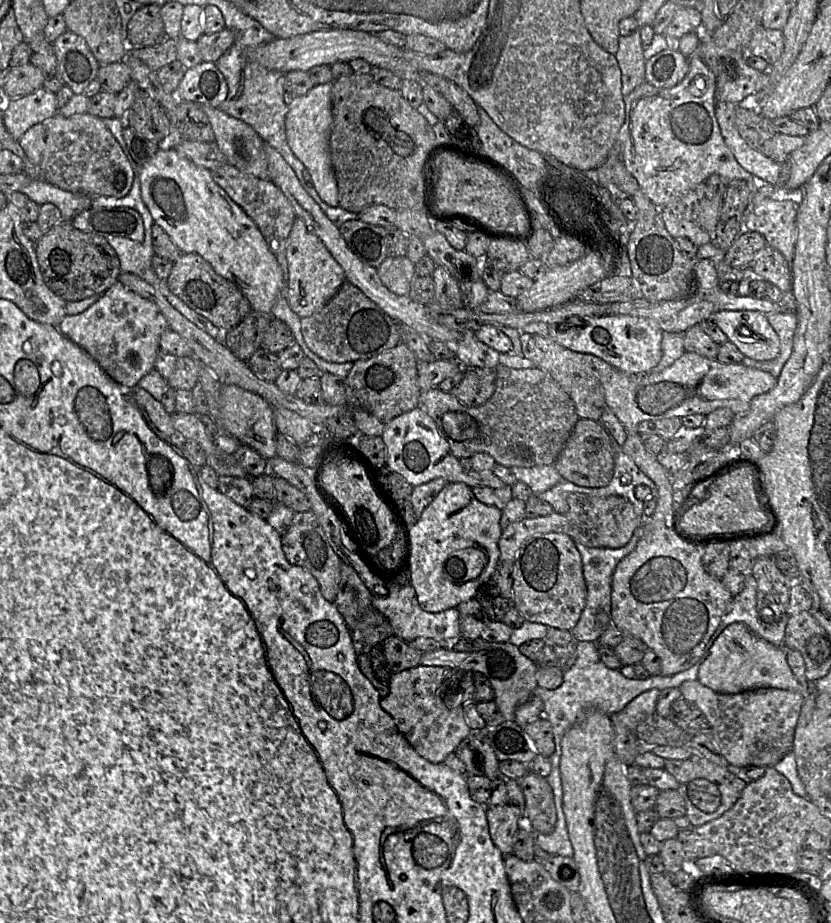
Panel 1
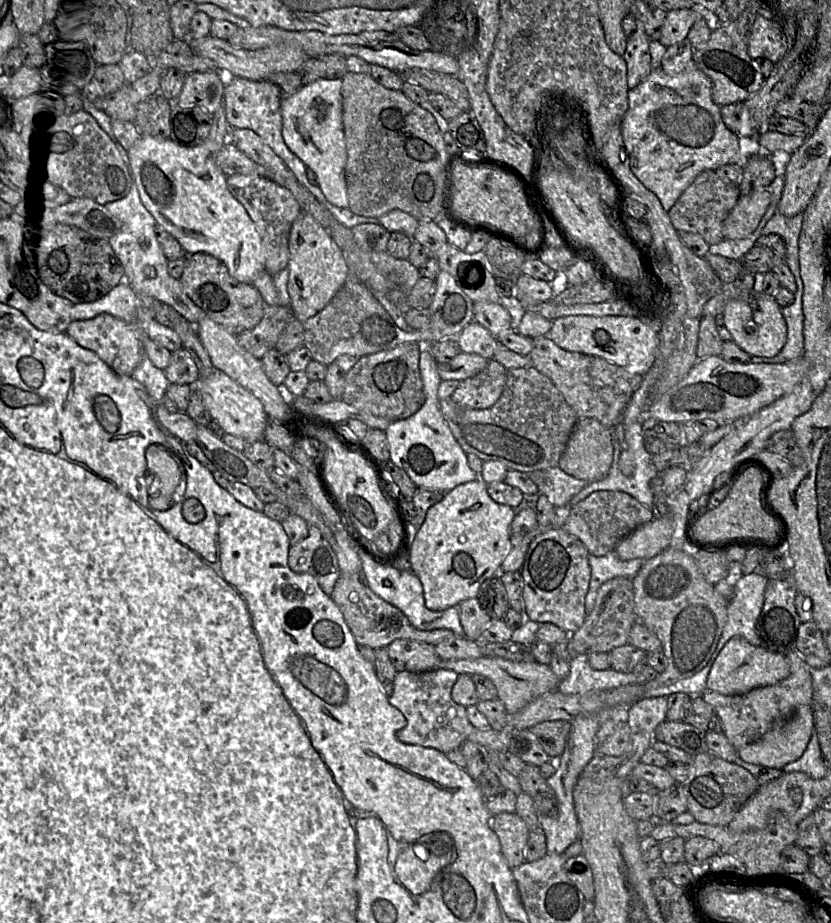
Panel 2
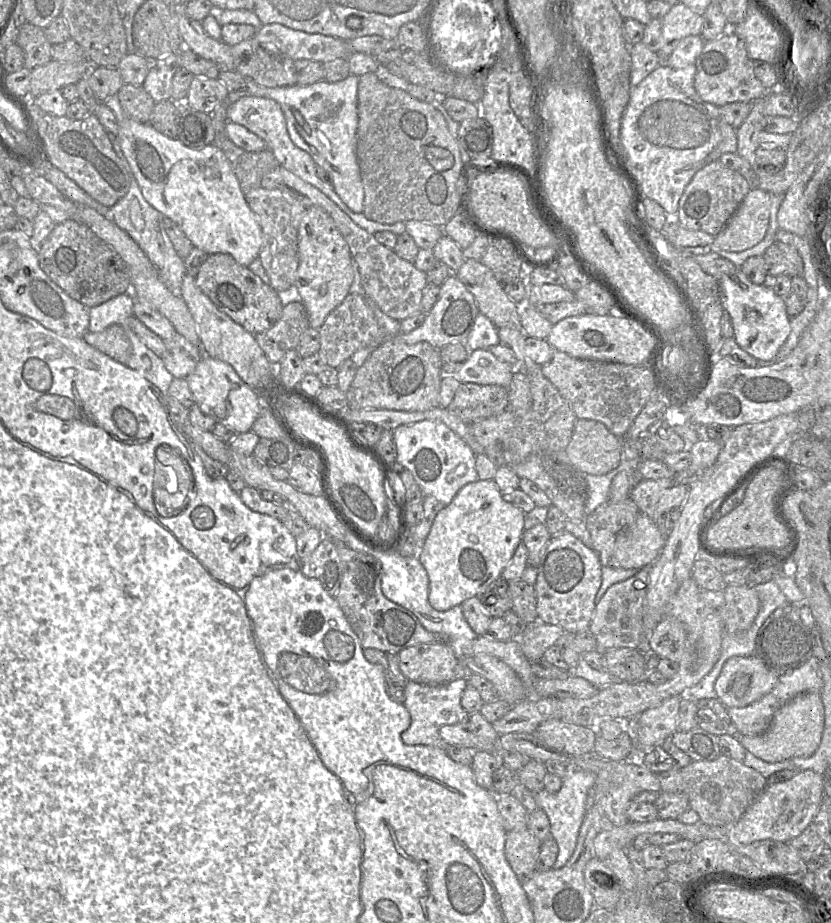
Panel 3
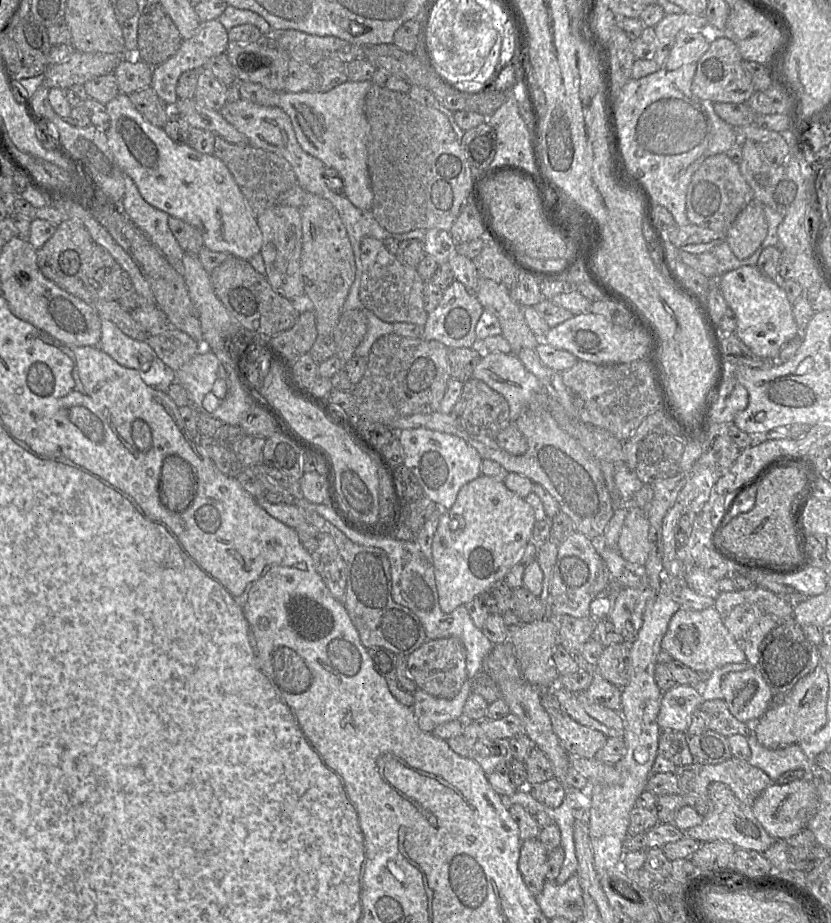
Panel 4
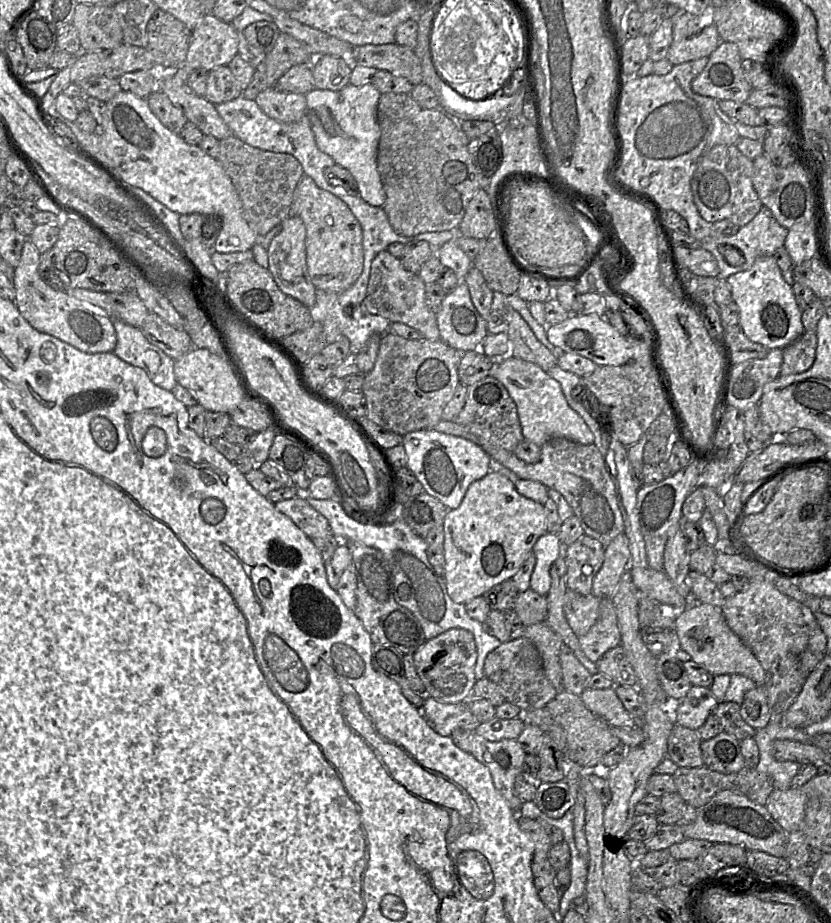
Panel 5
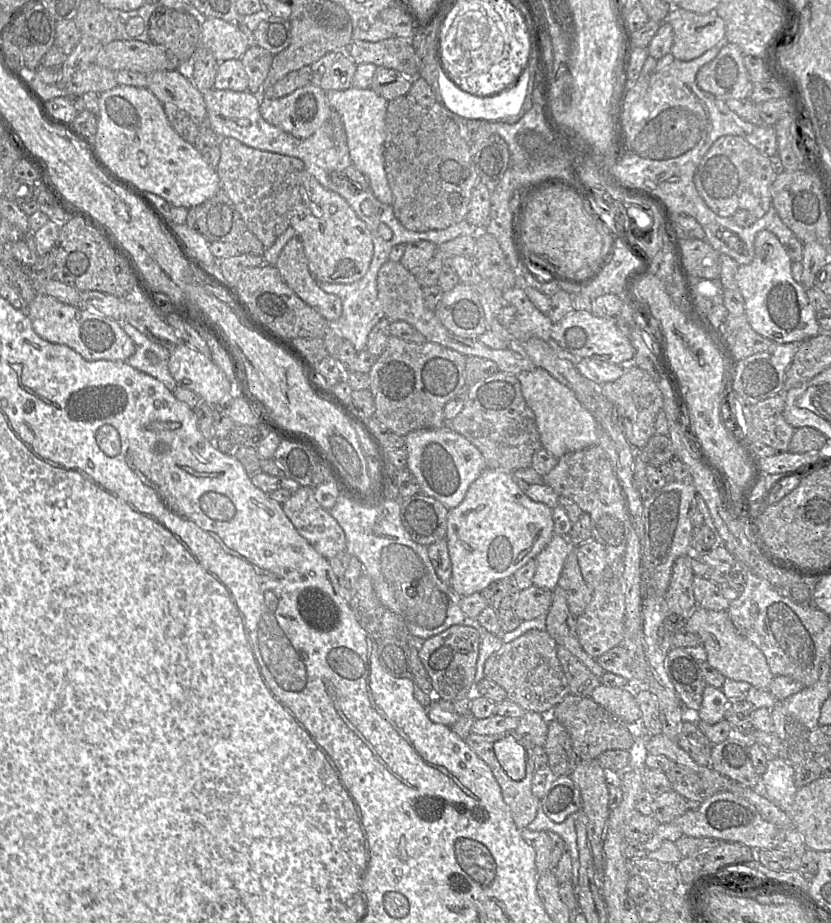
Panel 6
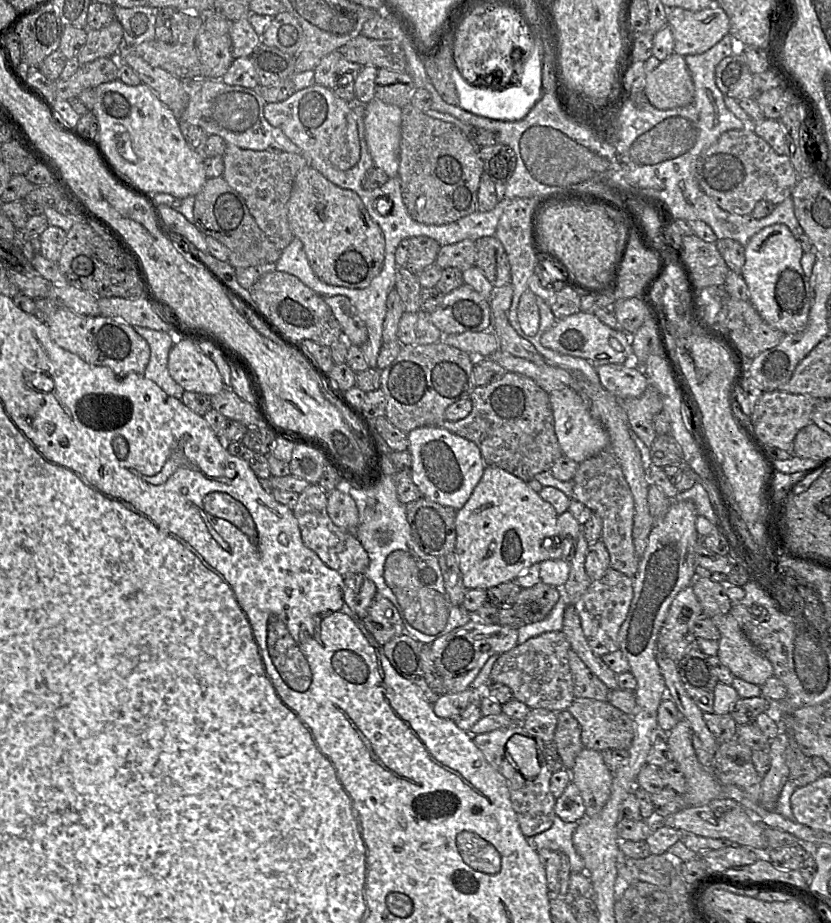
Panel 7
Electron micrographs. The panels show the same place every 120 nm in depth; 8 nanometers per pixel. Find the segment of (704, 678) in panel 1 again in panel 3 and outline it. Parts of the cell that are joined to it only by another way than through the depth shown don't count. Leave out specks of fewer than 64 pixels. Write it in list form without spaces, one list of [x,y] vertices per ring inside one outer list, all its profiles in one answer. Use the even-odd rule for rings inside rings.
[[[734,656],[725,662],[714,688],[726,708],[745,707],[768,694],[777,681],[756,656]]]

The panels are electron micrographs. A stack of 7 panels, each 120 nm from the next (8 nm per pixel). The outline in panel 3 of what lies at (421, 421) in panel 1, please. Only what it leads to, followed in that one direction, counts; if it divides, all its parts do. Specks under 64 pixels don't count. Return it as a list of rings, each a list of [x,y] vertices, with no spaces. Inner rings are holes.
[[[421,420],[396,427],[393,431],[396,462],[407,469],[424,496],[433,496],[448,505],[466,484],[477,481],[475,454],[470,446],[442,422]]]

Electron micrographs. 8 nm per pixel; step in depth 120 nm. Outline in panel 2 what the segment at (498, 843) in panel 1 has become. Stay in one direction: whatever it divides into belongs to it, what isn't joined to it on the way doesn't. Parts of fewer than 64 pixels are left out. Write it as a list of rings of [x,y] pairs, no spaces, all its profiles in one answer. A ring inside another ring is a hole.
[[[504,812],[492,815],[491,827],[499,839],[502,855],[508,866],[512,869],[524,863],[524,847],[530,830],[526,823],[515,812]]]

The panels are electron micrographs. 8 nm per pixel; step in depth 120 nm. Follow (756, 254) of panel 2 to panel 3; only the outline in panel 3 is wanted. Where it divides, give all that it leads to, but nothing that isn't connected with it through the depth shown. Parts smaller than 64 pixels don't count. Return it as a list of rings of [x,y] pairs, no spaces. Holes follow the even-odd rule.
[[[776,240],[763,254],[768,274],[803,277],[804,264],[797,249],[787,243]]]

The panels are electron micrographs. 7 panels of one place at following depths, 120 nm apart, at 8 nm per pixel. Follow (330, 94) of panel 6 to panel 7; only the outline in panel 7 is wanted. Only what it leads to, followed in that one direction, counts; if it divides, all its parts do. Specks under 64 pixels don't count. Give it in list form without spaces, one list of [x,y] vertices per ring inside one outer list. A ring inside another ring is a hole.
[[[374,97],[363,106],[364,138],[374,167],[383,170],[389,178],[398,176],[399,146],[401,140],[401,108]]]

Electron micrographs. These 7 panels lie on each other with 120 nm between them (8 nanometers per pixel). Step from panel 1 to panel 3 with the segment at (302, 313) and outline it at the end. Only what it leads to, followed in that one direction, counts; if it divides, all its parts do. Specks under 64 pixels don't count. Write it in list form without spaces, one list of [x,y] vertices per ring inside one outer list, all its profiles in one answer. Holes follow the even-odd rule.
[[[307,208],[298,229],[299,266],[295,286],[304,304],[309,325],[319,329],[327,316],[349,294],[353,282],[349,246],[335,225],[332,217],[322,208]]]

